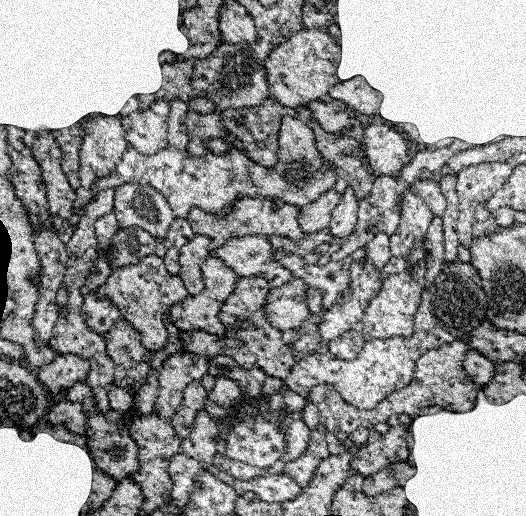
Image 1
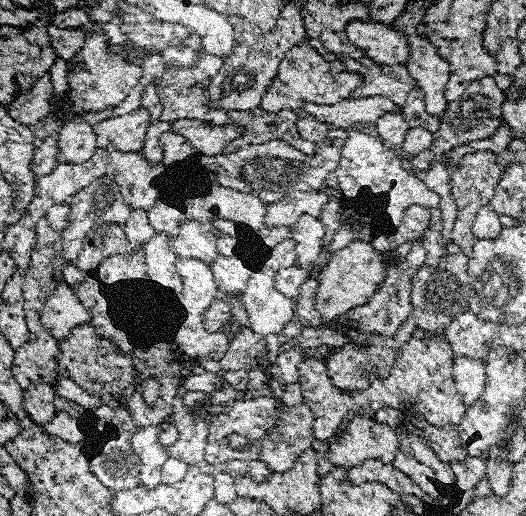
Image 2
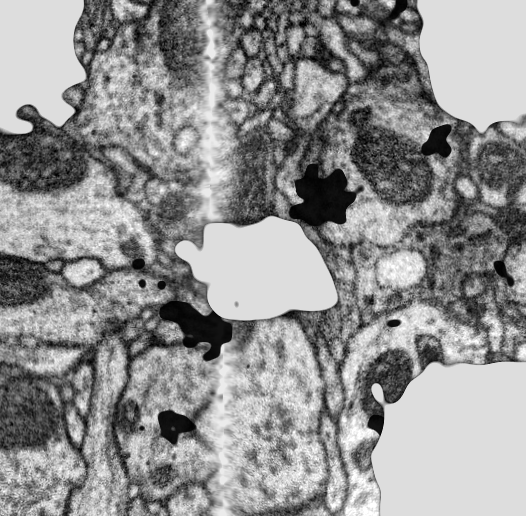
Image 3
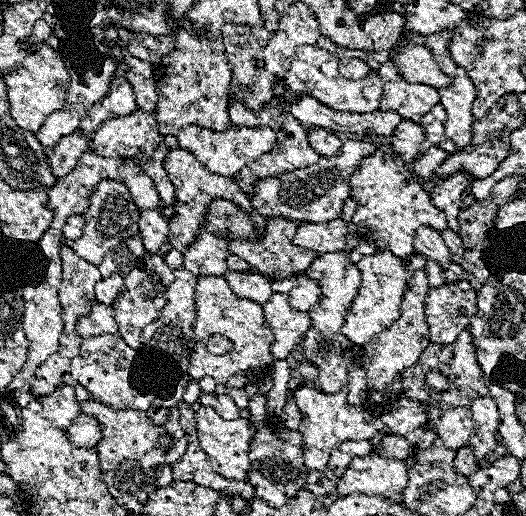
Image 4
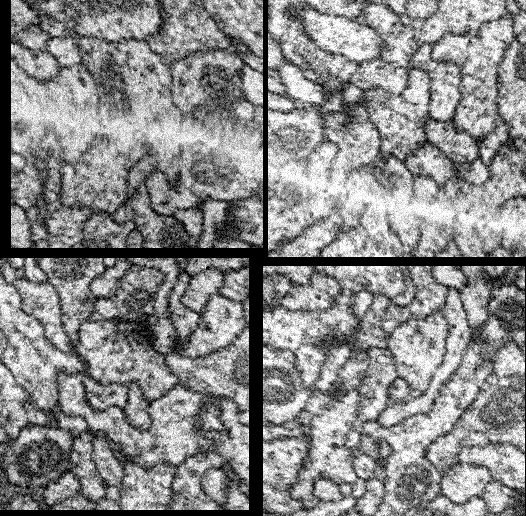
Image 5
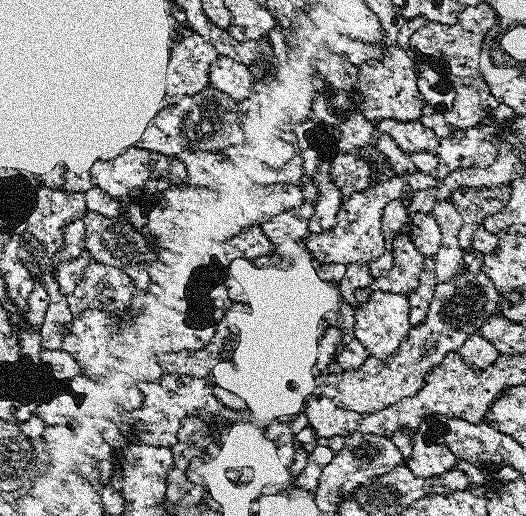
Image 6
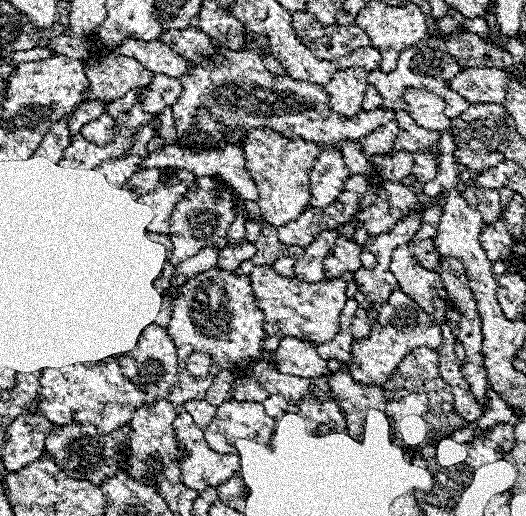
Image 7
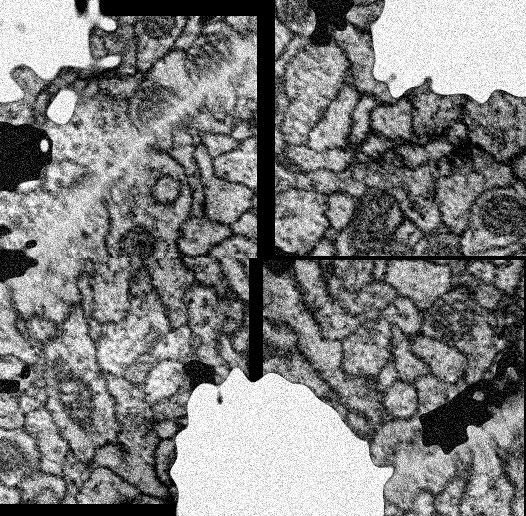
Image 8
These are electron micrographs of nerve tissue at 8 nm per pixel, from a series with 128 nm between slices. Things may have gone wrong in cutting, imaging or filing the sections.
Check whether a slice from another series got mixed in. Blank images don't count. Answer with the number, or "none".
3

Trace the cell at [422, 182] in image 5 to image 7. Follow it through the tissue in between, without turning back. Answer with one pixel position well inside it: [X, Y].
[392, 168]

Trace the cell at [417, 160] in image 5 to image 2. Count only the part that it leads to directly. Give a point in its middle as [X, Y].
[347, 113]

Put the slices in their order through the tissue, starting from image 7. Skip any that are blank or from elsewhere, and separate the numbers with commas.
7, 8, 4, 2, 1, 6, 5

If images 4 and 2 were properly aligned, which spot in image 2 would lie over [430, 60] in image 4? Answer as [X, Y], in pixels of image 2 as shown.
[401, 48]

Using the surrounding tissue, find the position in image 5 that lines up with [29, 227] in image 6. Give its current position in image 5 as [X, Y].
[87, 238]

